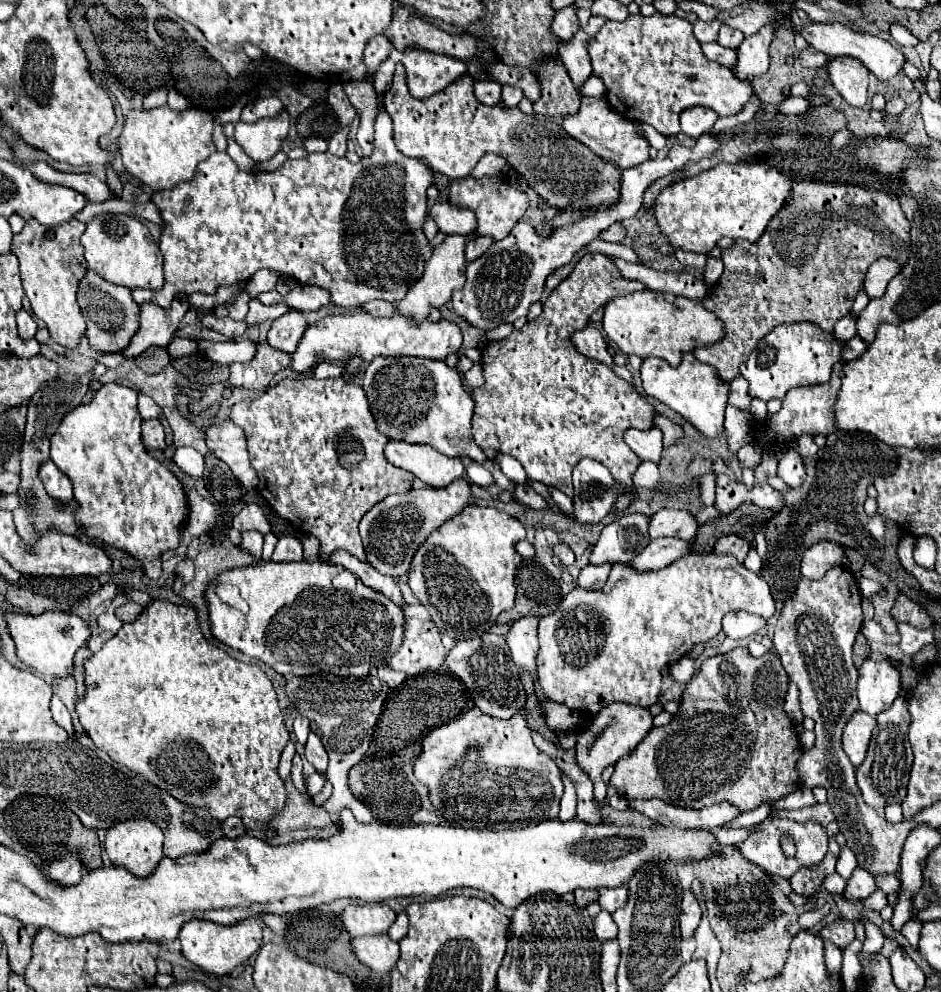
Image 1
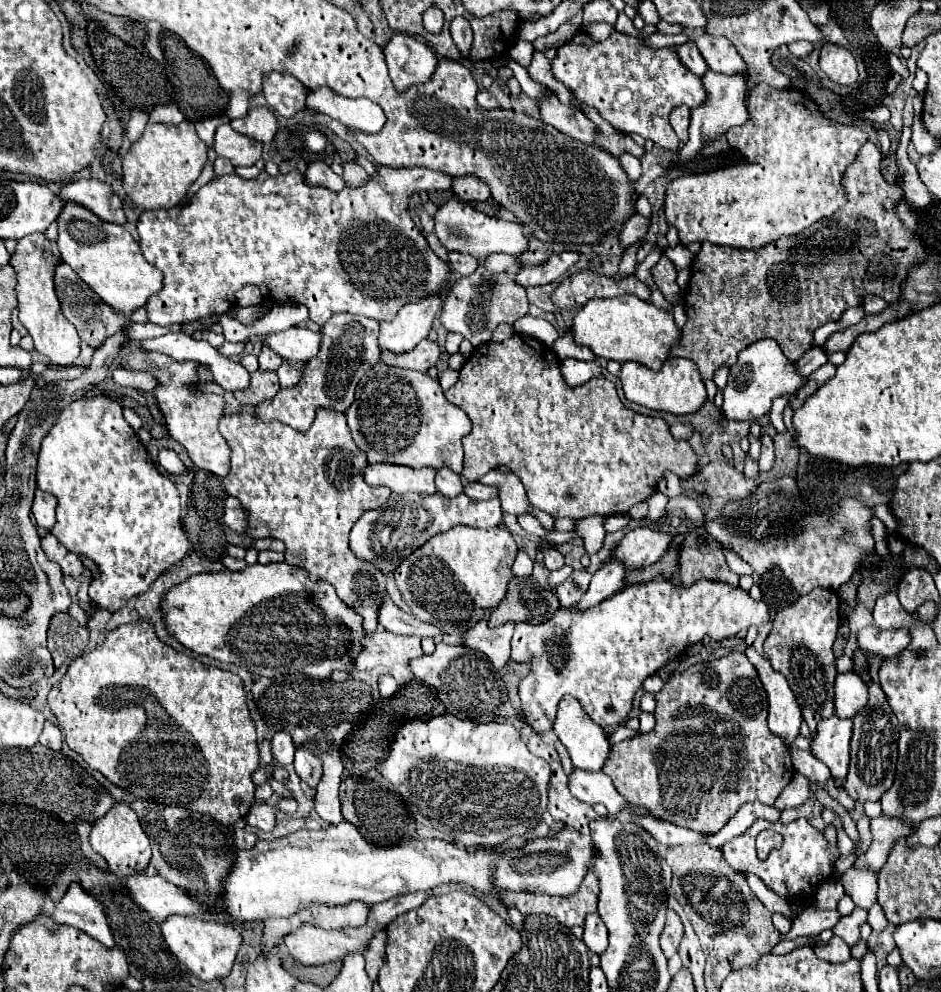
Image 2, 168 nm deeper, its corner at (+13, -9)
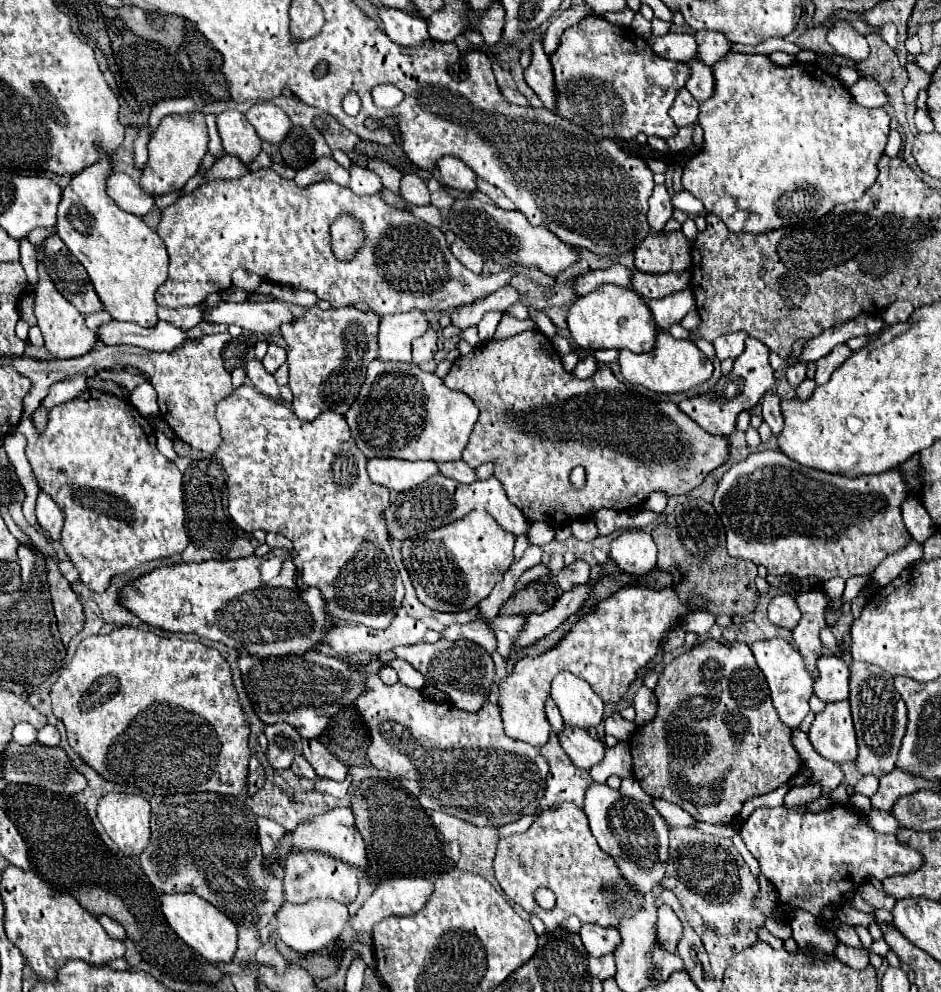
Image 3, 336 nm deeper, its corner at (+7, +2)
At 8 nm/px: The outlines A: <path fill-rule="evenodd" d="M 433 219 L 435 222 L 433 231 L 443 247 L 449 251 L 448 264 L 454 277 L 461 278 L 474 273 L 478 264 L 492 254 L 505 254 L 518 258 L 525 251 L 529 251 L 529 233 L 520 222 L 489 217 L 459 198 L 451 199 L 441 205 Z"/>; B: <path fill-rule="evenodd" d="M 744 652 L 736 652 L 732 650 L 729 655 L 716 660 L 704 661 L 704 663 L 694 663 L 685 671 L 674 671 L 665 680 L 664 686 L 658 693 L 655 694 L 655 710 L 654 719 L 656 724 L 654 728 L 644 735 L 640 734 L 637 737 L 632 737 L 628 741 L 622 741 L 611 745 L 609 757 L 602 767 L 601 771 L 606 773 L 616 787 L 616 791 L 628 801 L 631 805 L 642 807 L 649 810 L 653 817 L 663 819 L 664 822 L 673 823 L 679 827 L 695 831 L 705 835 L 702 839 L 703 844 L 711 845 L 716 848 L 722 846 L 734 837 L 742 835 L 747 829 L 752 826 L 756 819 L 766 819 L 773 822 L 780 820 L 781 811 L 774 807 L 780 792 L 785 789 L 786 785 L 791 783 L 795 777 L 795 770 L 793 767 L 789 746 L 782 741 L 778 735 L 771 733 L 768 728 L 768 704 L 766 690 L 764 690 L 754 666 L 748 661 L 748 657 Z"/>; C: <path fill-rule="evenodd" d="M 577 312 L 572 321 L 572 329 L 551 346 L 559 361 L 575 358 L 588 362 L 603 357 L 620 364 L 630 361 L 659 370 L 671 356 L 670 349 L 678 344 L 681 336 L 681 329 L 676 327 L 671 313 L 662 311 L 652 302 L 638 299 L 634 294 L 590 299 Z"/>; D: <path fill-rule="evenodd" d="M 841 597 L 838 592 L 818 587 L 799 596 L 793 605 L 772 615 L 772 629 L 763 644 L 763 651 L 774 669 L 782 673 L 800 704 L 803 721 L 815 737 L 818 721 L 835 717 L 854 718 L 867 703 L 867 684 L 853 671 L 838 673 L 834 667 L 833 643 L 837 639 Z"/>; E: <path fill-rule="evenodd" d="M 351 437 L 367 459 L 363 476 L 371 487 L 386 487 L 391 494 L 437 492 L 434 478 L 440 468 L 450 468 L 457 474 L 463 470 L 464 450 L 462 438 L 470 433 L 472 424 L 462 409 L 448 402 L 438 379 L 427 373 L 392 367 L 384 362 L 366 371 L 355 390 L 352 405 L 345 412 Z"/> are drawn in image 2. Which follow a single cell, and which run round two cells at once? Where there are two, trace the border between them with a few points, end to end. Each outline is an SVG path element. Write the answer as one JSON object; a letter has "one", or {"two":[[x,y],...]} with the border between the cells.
{"A":{"two":[[449,252],[455,251],[470,254],[480,262]]},"B":{"two":[[772,806],[760,801],[745,802],[719,830],[705,836]]},"C":{"two":[[570,330],[573,339],[578,344],[585,346],[596,357]]},"D":{"two":[[837,672],[833,680],[834,713]]},"E":{"two":[[367,464],[382,462],[410,466],[416,469],[430,467],[435,470]]}}

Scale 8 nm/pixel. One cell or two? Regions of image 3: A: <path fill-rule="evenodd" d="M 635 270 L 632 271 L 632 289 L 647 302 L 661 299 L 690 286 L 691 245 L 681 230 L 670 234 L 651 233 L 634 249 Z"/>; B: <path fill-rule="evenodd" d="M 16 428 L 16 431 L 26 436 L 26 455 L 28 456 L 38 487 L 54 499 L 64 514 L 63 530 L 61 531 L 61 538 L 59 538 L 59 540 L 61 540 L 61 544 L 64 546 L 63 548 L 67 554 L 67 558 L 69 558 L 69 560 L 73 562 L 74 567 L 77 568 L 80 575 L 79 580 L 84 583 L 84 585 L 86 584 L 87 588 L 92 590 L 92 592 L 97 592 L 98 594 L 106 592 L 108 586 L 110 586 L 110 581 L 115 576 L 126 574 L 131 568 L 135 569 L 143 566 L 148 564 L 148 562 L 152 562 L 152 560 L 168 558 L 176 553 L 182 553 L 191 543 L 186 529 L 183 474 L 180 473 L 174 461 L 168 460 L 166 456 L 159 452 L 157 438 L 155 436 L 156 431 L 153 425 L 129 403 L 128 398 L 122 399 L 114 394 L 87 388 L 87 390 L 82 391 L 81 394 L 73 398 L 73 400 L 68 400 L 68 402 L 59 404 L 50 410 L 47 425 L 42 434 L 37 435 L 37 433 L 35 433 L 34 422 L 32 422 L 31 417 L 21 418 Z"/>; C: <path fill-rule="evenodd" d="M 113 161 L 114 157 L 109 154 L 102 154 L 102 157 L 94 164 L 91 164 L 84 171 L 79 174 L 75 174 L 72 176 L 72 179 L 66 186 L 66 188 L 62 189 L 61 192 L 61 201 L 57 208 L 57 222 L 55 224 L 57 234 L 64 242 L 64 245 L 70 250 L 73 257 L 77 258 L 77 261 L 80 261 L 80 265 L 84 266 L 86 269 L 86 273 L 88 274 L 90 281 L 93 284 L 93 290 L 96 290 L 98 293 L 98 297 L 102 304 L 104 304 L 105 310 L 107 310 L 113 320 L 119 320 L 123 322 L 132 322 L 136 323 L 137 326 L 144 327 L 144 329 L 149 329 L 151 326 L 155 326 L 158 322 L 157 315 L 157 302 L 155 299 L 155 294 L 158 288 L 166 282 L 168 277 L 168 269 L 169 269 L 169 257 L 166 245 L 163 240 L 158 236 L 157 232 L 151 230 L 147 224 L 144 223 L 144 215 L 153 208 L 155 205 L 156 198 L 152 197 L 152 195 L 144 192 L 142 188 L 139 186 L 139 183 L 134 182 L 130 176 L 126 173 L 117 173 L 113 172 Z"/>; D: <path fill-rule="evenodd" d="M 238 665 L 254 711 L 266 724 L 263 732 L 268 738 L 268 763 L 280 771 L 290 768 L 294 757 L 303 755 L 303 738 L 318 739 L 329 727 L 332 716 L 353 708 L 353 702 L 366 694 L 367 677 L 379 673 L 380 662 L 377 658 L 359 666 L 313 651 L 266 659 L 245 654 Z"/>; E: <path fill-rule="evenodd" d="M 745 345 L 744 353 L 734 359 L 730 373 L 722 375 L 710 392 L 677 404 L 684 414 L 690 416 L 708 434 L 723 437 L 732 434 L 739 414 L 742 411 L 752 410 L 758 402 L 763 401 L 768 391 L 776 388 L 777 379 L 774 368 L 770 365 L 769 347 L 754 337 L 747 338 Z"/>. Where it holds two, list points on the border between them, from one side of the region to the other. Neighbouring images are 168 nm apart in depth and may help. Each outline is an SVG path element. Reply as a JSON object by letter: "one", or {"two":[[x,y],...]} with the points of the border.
{"A":{"two":[[635,270],[651,274],[663,271],[680,273],[688,270]]},"B":"one","C":{"two":[[112,172],[104,180],[107,195],[120,208],[142,217]]},"D":{"two":[[266,725],[279,721],[287,722],[303,737]]},"E":"one"}

